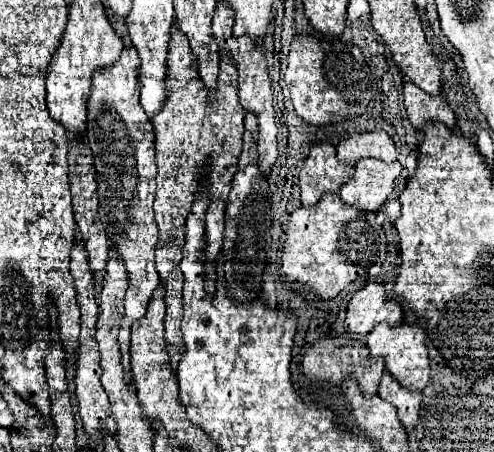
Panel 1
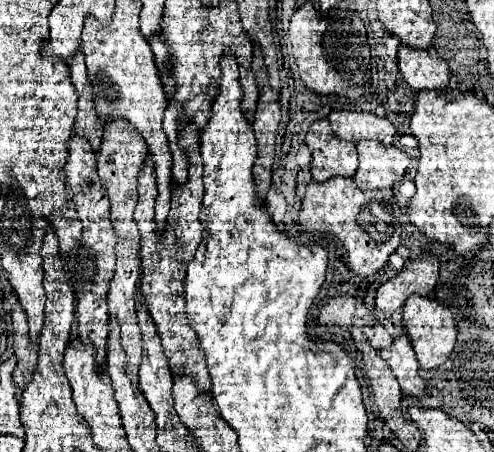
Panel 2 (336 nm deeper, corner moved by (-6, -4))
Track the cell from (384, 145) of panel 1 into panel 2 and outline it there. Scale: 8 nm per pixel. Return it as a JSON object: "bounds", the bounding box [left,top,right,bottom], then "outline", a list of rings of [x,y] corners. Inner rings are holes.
{"bounds":[329,110,395,144],"outline":[[[335,110],[329,114],[329,122],[333,132],[343,140],[379,140],[393,144],[395,126],[387,118],[379,118],[371,112]]]}

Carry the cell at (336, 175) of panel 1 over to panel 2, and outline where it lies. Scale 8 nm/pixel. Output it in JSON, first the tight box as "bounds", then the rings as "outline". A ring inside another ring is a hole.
{"bounds":[305,120,357,182],"outline":[[[317,120],[309,128],[305,144],[311,150],[313,180],[325,182],[333,176],[355,176],[357,148],[353,142],[341,140],[333,134],[329,120]]]}

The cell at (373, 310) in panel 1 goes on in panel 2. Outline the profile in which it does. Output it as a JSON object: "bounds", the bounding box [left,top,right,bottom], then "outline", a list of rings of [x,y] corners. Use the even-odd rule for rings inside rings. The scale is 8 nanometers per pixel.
{"bounds":[375,256,441,314],"outline":[[[433,256],[433,262],[429,262],[427,258],[411,260],[405,266],[405,270],[401,270],[389,282],[379,286],[375,306],[385,314],[393,314],[395,310],[399,310],[405,304],[405,300],[411,294],[429,296],[437,284],[439,266],[441,264],[435,256]]]}

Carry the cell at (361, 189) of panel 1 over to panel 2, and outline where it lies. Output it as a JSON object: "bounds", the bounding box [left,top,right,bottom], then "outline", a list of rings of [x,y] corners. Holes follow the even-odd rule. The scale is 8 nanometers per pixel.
{"bounds":[353,140,411,190],"outline":[[[359,140],[357,152],[359,168],[353,178],[361,190],[391,188],[409,170],[411,156],[395,146],[385,146],[377,140]]]}

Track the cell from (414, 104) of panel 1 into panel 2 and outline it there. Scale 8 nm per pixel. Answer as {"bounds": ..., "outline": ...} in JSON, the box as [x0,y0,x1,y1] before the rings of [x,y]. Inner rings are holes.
{"bounds":[397,46,449,90],"outline":[[[399,46],[397,50],[399,72],[405,82],[415,90],[443,90],[443,84],[449,84],[449,66],[445,58],[437,56],[433,48],[417,50],[409,46]]]}

